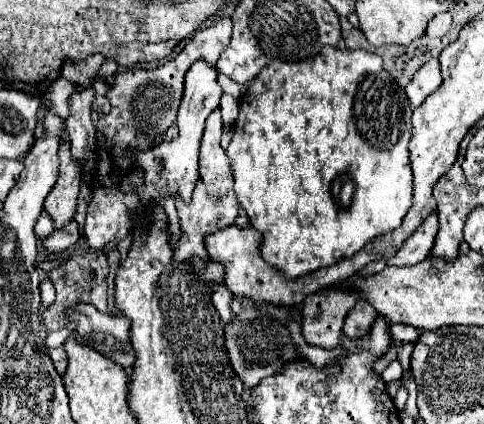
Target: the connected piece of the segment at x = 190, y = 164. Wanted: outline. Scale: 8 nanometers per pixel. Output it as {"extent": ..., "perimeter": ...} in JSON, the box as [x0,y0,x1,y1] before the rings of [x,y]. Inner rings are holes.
{"extent":[134,61,222,209],"perimeter":[[[196,61],[186,73],[184,99],[178,109],[176,125],[180,129],[180,135],[172,141],[160,143],[150,153],[134,155],[138,165],[144,169],[144,187],[146,187],[146,195],[142,199],[144,209],[148,209],[154,203],[160,203],[166,195],[182,197],[184,203],[190,203],[194,185],[198,181],[198,147],[200,147],[200,137],[204,131],[204,121],[218,107],[220,97],[222,97],[222,87],[216,81],[216,67],[210,67],[204,61]]]}

